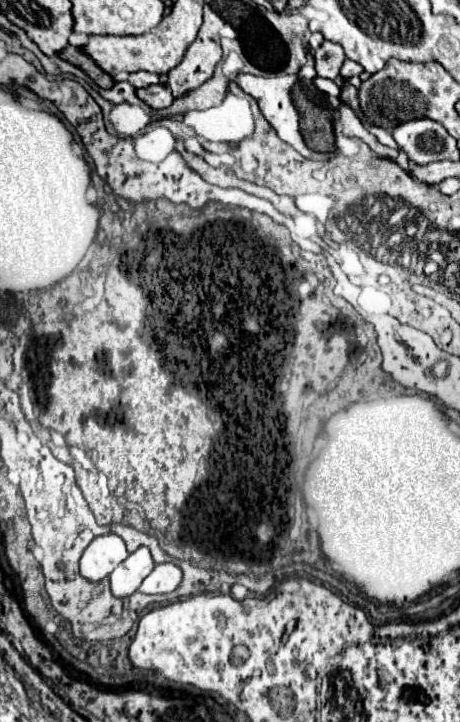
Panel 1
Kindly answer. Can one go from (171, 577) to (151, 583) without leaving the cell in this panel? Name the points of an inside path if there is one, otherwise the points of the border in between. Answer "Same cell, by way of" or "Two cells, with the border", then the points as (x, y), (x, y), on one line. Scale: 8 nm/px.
Same cell, by way of (162, 577)

